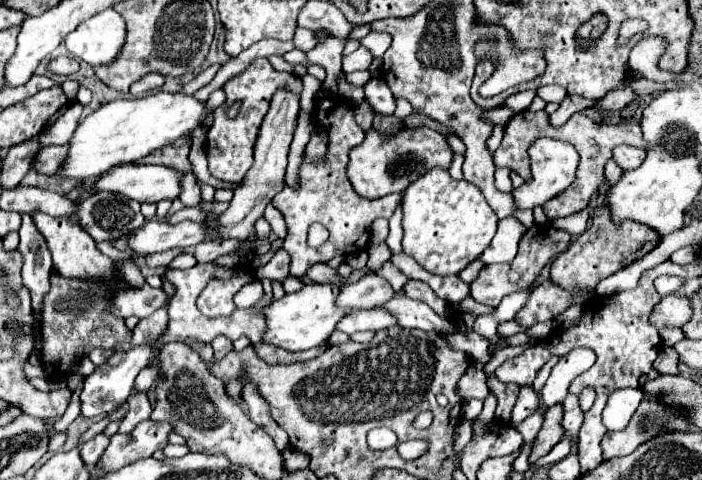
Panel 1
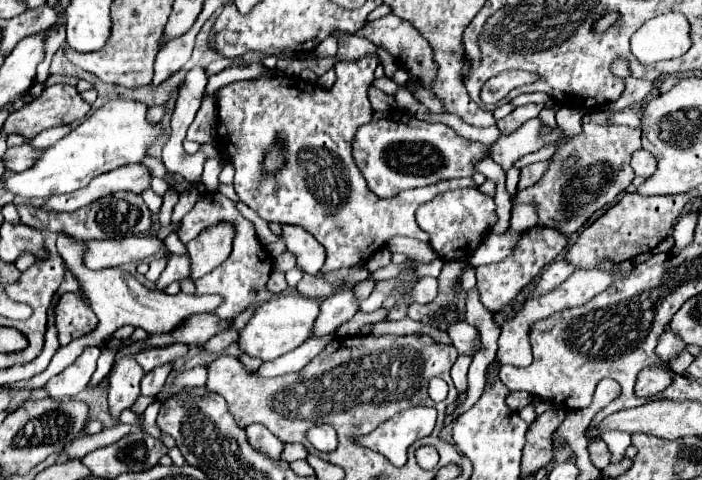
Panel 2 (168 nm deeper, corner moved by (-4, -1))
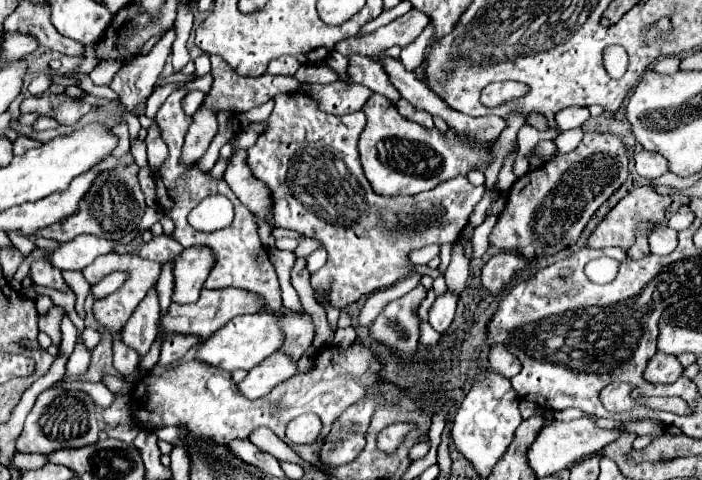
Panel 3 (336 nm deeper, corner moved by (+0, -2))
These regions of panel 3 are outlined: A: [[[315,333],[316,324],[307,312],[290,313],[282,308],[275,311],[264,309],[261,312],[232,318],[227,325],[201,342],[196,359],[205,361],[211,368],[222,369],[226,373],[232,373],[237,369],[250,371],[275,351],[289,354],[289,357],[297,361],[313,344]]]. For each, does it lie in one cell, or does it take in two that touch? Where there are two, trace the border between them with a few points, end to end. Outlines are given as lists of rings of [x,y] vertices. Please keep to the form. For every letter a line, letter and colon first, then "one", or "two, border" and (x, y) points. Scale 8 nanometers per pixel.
A: two, border (289, 312), (279, 321), (281, 331), (284, 334), (280, 350)

